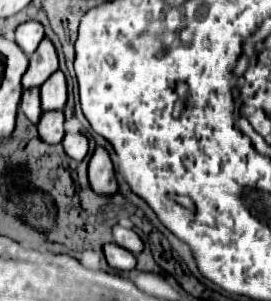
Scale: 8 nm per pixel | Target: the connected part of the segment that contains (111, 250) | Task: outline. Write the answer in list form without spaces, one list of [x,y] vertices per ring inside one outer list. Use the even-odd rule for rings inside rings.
[[[106,244],[104,256],[108,260],[108,266],[116,270],[132,270],[136,266],[136,256],[118,244]]]

